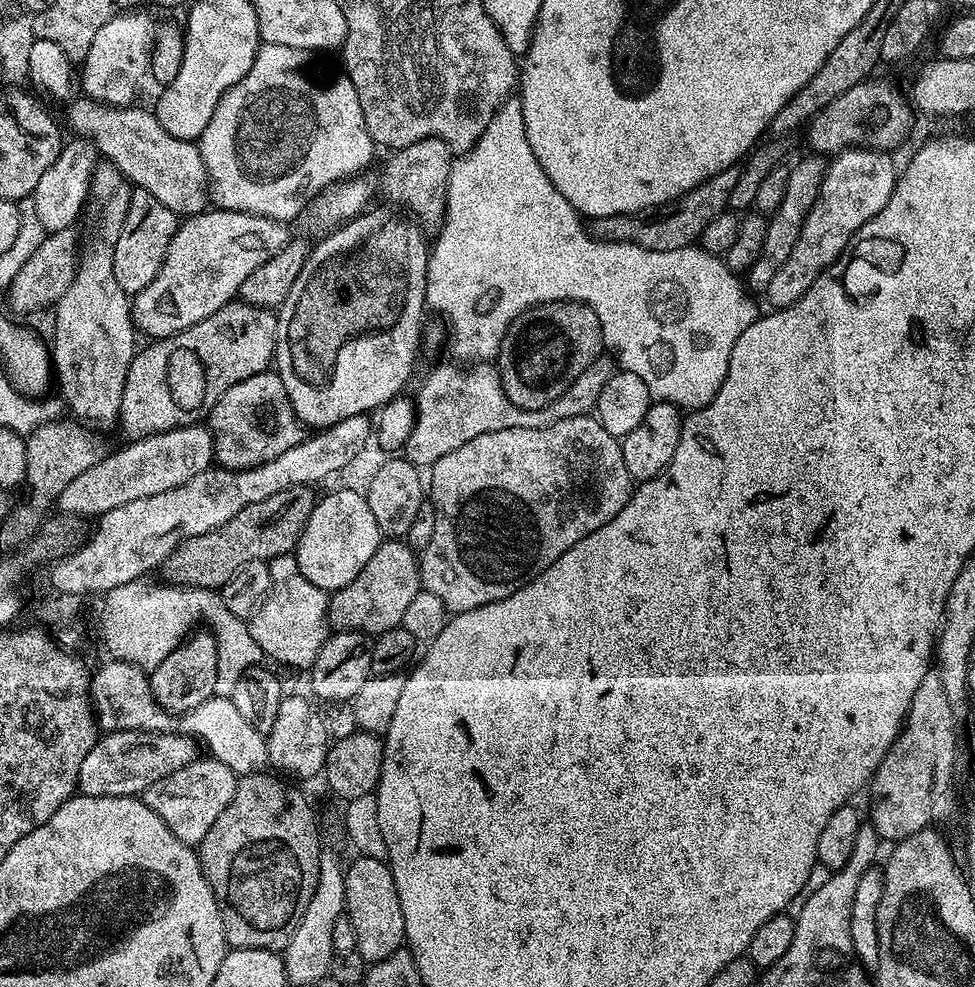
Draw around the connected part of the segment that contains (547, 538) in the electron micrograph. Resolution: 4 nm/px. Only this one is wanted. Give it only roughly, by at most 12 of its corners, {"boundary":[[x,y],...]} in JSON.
{"boundary":[[592,414],[431,464],[423,591],[505,600],[627,506]]}

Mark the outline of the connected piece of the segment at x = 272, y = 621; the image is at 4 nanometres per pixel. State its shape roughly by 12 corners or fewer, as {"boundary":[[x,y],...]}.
{"boundary":[[295,555],[269,560],[247,621],[265,657],[311,669],[330,635],[329,593]]}

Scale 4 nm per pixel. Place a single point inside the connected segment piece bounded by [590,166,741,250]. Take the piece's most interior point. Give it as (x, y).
(678, 224)

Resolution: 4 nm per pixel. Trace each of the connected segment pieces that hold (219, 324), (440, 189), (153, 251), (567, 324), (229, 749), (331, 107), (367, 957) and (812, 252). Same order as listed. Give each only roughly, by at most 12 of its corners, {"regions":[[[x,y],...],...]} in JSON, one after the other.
{"regions":[[[237,298],[141,347],[118,428],[207,421],[269,371],[275,311]],[[426,138],[393,151],[378,180],[421,225],[443,225],[454,153]],[[133,191],[114,279],[124,292],[154,282],[177,227],[154,194]],[[588,304],[526,310],[504,336],[506,398],[542,410],[605,347]],[[107,661],[88,685],[110,732],[190,736],[237,774],[269,763],[265,733],[231,698],[173,713],[145,669]],[[261,43],[198,141],[216,208],[292,222],[374,145],[346,74]],[[357,855],[344,874],[356,953],[369,965],[405,943],[385,861]],[[849,148],[829,163],[773,309],[801,300],[845,255],[898,179],[889,153]]]}

